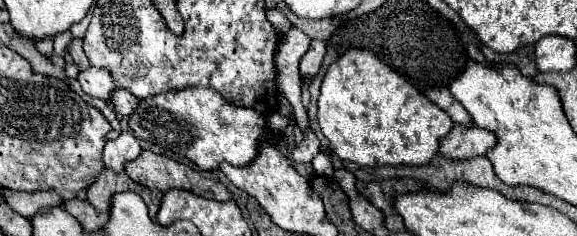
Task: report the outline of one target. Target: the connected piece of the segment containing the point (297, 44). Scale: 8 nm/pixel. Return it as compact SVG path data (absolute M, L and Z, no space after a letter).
M292 27L281 35L279 55L275 55L275 63L279 67L279 89L293 105L295 123L303 133L309 131L307 111L301 105L301 73L299 73L300 58L309 48L311 39L300 29Z

